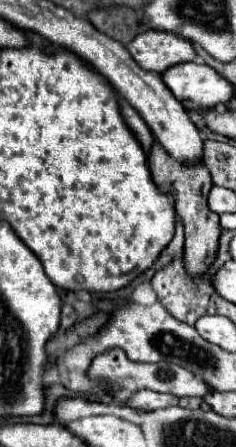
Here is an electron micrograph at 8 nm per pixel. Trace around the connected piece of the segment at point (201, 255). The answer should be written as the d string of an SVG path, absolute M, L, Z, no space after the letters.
M154 142L152 152L150 152L150 172L152 172L152 180L156 182L156 186L162 192L170 192L174 194L174 210L176 210L176 218L184 224L184 268L186 272L196 278L208 272L208 268L214 264L216 260L216 250L218 250L218 238L220 238L220 222L218 222L218 214L214 214L208 206L206 206L206 198L208 192L212 188L210 182L210 174L206 170L204 164L198 164L194 168L188 168L184 164L174 162L174 158L170 158L166 154L166 150L162 150L162 146L158 146L158 142Z

